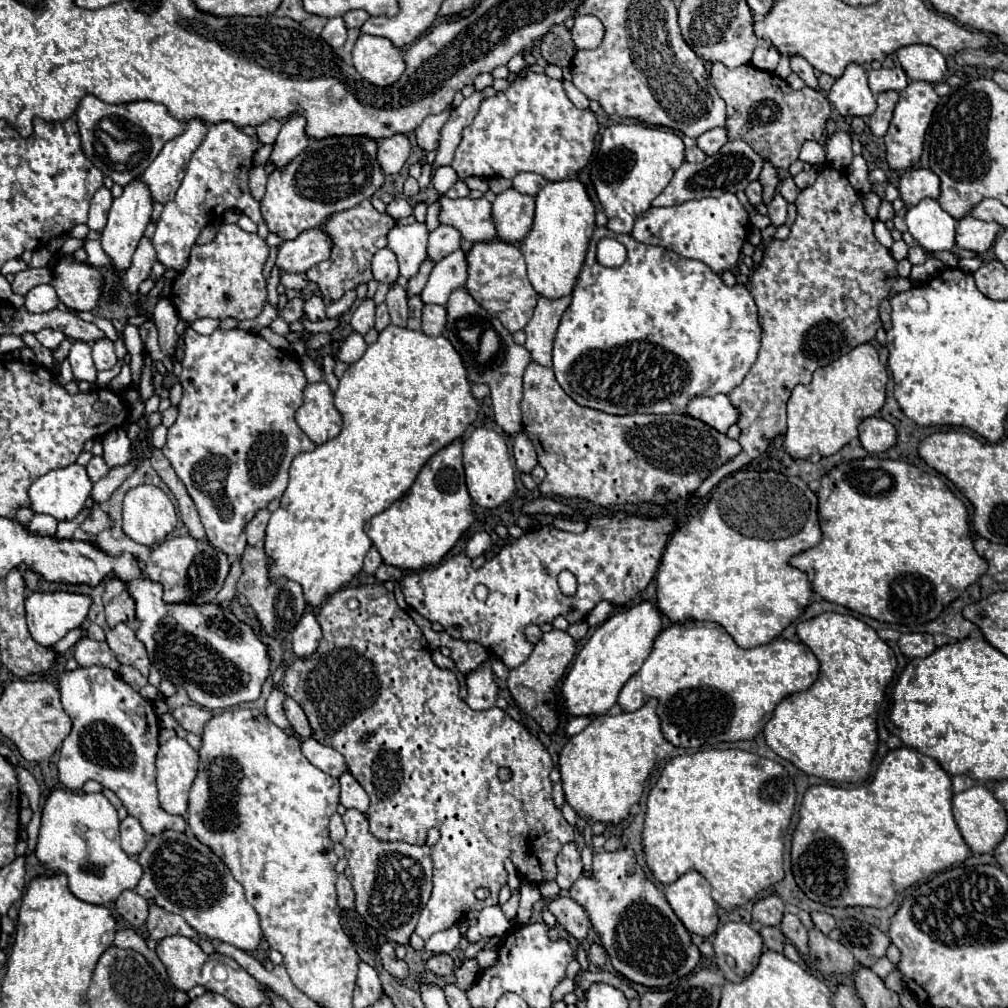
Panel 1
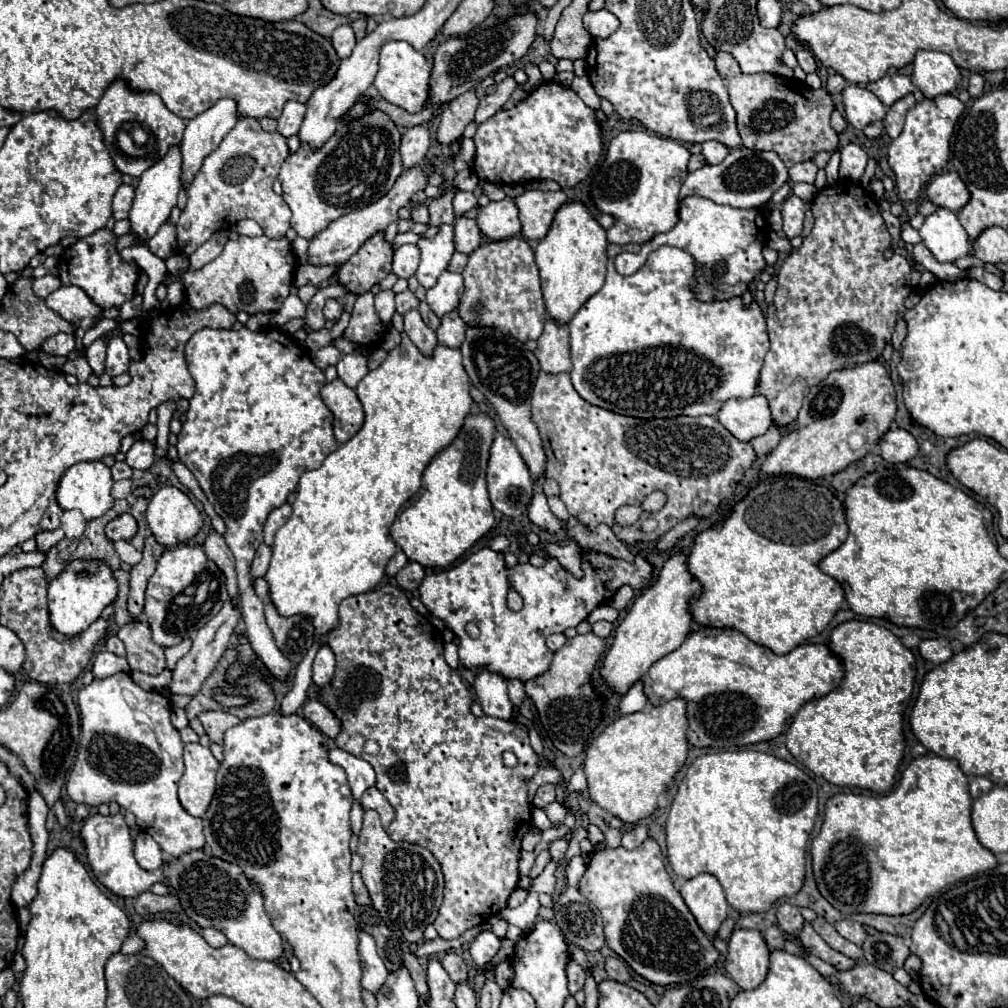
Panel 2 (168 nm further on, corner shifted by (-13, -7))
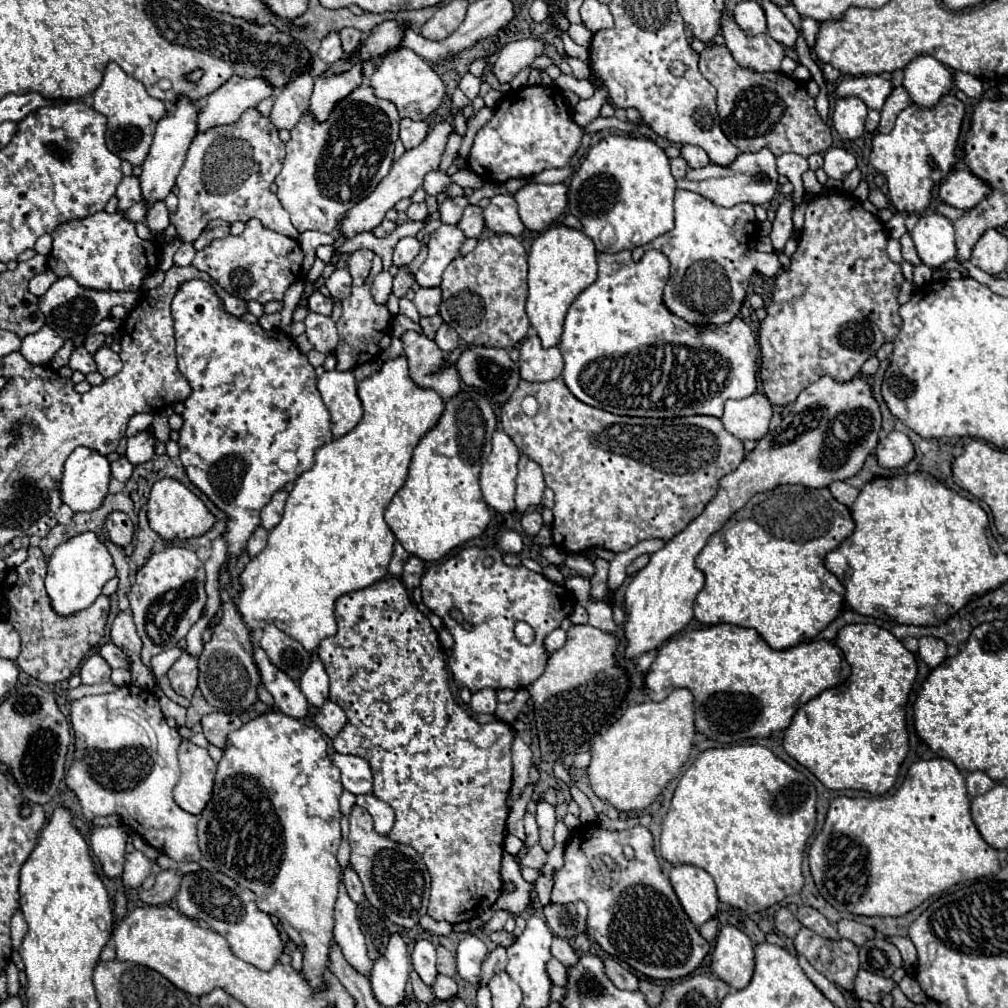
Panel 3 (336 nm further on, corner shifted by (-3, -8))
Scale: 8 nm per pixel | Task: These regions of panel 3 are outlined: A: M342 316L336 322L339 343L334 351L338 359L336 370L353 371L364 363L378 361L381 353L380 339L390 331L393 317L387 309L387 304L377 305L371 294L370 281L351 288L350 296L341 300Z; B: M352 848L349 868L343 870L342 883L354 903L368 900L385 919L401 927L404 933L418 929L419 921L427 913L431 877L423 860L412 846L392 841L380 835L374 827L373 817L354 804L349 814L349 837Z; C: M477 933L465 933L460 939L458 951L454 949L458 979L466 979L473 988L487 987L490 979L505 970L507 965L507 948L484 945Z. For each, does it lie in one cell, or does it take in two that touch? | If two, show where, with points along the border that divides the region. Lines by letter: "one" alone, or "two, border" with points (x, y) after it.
A: one
B: two, border (349, 868), (357, 875), (362, 885), (365, 899)
C: two, border (490, 948), (480, 965), (478, 986)

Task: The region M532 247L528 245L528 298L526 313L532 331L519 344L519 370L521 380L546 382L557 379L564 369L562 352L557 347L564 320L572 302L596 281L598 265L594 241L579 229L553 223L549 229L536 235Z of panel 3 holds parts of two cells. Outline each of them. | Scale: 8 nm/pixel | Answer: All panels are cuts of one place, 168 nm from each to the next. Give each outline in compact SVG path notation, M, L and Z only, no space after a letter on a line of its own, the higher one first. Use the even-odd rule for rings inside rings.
M553 223L549 229L536 235L532 247L528 245L528 298L526 313L532 331L538 334L543 347L560 344L564 320L572 302L596 281L598 265L594 241L579 229Z
M531 332L518 348L521 380L546 382L561 376L565 363L557 346L543 347L538 334Z

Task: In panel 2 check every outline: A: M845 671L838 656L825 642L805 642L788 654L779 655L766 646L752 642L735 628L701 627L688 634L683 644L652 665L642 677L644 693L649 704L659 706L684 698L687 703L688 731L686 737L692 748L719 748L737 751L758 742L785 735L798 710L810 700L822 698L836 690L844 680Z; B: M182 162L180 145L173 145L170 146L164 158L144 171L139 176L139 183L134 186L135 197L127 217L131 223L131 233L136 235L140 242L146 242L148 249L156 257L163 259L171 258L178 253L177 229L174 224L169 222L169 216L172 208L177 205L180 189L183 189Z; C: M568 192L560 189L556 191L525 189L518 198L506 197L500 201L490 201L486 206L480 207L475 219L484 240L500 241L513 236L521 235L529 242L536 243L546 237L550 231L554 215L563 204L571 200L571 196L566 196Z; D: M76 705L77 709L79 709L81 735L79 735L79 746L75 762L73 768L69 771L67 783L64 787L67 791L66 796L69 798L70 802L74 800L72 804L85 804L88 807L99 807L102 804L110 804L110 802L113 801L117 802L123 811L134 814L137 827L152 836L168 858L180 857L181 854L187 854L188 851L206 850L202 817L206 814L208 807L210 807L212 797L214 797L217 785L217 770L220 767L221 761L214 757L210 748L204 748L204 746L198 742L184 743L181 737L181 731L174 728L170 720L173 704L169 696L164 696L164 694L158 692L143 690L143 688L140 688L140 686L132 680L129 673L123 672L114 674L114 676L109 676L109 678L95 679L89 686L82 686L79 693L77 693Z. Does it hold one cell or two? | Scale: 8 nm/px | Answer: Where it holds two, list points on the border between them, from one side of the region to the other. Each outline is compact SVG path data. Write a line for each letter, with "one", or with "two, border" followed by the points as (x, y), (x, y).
A: one
B: two, border (168, 221), (156, 231), (145, 241)
C: two, border (515, 199), (518, 219), (521, 225), (521, 234)
D: two, border (185, 743), (182, 749), (184, 771), (177, 783), (177, 798), (191, 815), (201, 817)

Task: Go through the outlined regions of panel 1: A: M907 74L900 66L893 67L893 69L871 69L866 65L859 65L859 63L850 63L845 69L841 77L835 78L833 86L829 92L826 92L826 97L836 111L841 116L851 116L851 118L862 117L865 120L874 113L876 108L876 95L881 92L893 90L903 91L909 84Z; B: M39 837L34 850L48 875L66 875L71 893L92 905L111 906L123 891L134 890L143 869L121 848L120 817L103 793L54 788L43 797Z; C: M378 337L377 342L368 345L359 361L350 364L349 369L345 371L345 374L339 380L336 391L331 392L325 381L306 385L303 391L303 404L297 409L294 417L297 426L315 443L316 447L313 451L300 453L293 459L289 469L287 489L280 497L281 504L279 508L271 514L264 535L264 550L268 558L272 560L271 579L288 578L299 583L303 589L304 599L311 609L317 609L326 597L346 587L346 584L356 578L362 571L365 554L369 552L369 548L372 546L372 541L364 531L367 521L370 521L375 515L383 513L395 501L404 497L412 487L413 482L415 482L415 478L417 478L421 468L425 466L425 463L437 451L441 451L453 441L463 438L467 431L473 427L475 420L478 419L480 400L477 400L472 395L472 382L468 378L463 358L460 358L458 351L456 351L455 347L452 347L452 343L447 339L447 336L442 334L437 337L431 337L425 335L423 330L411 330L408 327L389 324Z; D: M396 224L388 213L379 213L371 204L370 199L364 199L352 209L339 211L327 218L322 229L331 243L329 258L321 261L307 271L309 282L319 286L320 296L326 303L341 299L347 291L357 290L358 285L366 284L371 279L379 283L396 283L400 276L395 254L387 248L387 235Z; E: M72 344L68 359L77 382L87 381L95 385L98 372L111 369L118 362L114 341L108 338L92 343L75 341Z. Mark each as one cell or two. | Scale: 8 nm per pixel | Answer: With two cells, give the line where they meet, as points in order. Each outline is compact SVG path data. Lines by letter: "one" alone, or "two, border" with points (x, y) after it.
A: two, border (867, 67), (868, 87), (875, 95)
B: one
C: two, border (334, 392), (333, 404), (341, 417), (342, 424), (339, 432), (333, 438), (316, 446)
D: two, border (385, 246), (370, 259), (370, 269), (373, 278)
E: two, border (91, 343), (91, 357), (97, 372)

